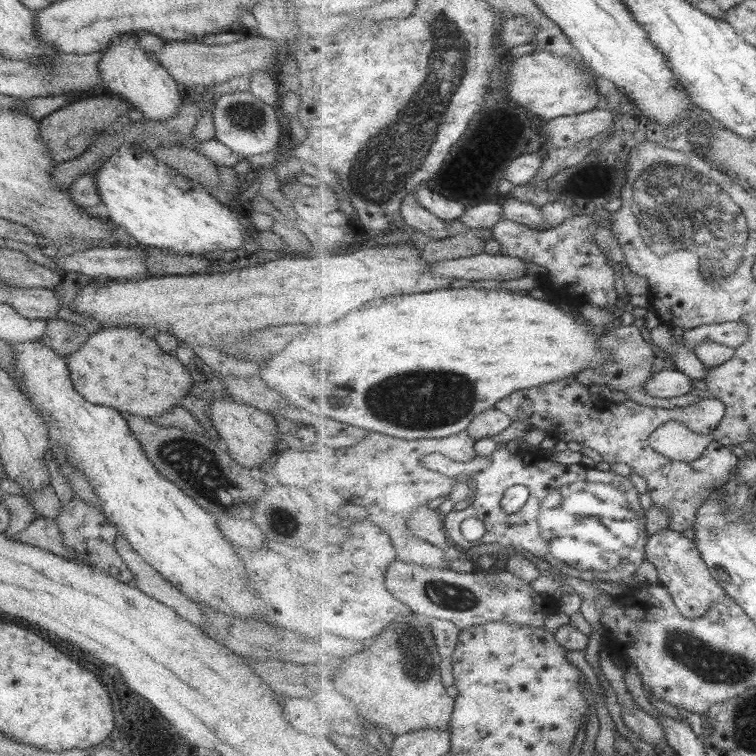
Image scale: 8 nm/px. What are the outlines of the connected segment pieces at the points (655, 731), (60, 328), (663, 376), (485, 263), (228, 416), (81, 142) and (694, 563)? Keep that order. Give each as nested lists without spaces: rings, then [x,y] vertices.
[[[624,706],[622,714],[626,726],[655,748],[669,740],[665,726],[640,706],[639,708],[625,708]]]
[[[56,316],[48,319],[46,332],[40,341],[54,353],[68,358],[74,355],[74,352],[84,344],[84,340],[90,336],[90,332],[86,330],[91,329],[71,321],[58,319]]]
[[[664,368],[646,382],[648,395],[656,398],[670,399],[690,394],[694,390],[692,377],[678,368]]]
[[[487,254],[465,259],[444,260],[431,265],[431,273],[446,278],[472,280],[494,280],[495,278],[522,278],[528,276],[524,259],[503,254]]]
[[[232,397],[213,400],[210,407],[210,420],[214,429],[227,443],[229,455],[240,466],[247,469],[260,467],[278,449],[276,444],[279,442],[279,429],[274,417],[249,404],[233,400]]]
[[[105,95],[84,97],[40,119],[39,129],[42,140],[47,144],[46,148],[57,164],[72,160],[89,148],[97,132],[115,124],[116,120],[124,116],[132,106],[130,101],[116,96],[114,98]]]
[[[670,528],[652,535],[648,546],[648,560],[656,566],[659,582],[671,590],[684,616],[694,620],[702,618],[720,599],[728,595],[727,590],[712,574],[694,539],[687,538],[682,532]]]

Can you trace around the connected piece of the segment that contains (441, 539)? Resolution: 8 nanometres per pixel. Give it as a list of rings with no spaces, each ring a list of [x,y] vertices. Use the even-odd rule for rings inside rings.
[[[421,506],[411,518],[409,525],[418,536],[422,536],[424,540],[446,550],[446,548],[454,546],[455,543],[449,537],[445,521],[445,515],[438,509]]]

